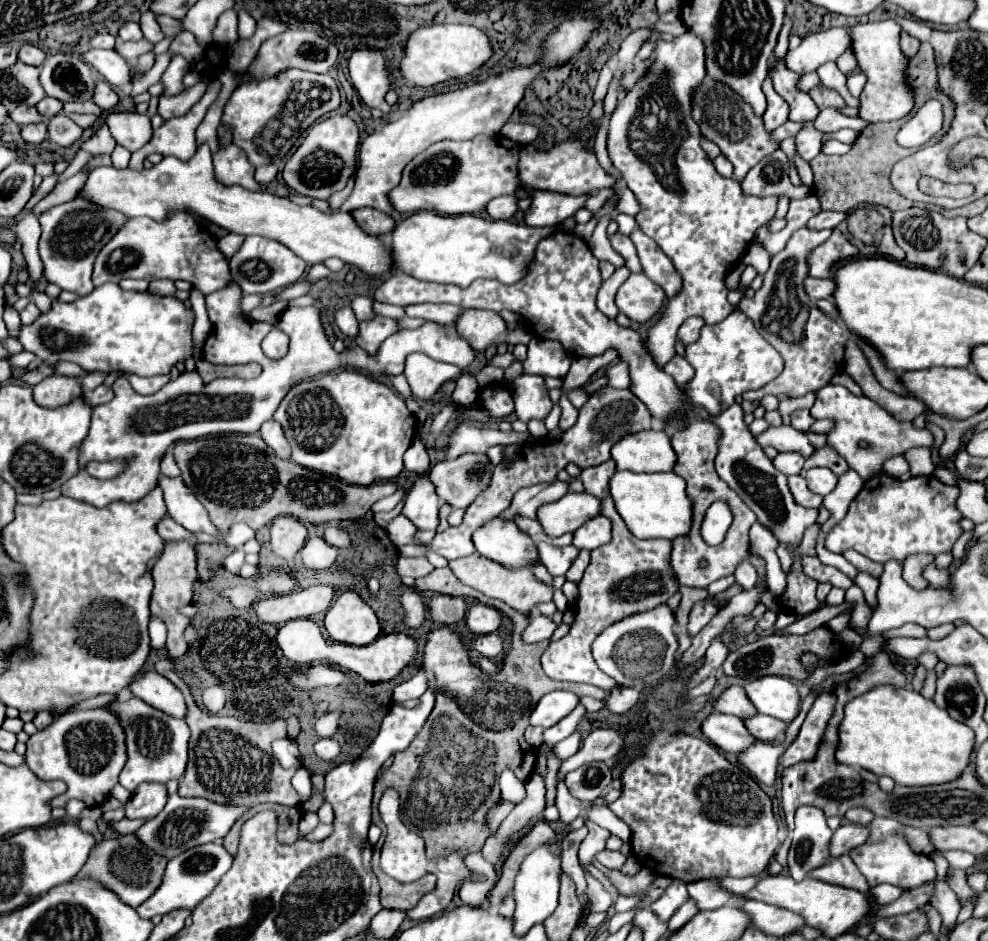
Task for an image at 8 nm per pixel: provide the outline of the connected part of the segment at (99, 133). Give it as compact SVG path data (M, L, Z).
M100 125L100 127L96 129L96 133L94 133L88 141L82 143L82 149L88 151L88 153L102 155L102 153L112 153L114 145L116 145L116 141L114 141L114 137L110 135L108 127L106 127L106 125Z

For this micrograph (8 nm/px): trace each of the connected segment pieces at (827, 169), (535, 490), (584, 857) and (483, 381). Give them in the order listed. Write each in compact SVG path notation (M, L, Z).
M892 121L892 123L880 123L880 125L868 125L858 139L854 141L852 149L846 155L816 155L810 161L810 167L814 171L814 189L822 203L824 211L852 211L860 205L882 205L890 211L896 209L908 209L912 205L918 205L914 201L904 199L890 183L890 171L892 167L912 155L916 149L904 149L896 143L896 131L900 129L904 121Z
M552 481L552 483L538 483L526 489L520 489L514 495L512 505L500 515L504 519L512 519L514 513L520 513L524 517L536 519L536 509L544 503L552 503L568 493L568 481Z
M586 819L586 827L590 829L590 833L586 835L586 839L584 839L582 845L580 845L580 863L582 863L582 867L584 867L584 865L590 865L590 863L596 859L596 855L598 855L600 851L604 851L606 837L610 835L606 829L598 827L596 823L592 823L592 821L588 821L588 819Z
M486 366L478 372L478 374L476 375L476 379L482 387L486 387L503 380L503 376L503 369L492 366Z

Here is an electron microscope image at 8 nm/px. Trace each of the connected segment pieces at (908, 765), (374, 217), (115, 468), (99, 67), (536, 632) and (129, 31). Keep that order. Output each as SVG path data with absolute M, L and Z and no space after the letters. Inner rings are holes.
M880 685L844 707L844 719L838 725L836 761L872 771L878 777L888 775L900 785L918 787L956 779L966 769L972 747L972 729L954 721L934 701L910 689Z
M370 207L354 209L352 217L368 235L388 235L394 229L394 219L390 215Z
M117 459L110 462L89 462L86 471L90 471L90 475L94 477L102 477L102 479L108 479L108 477L114 477L116 473L121 473L124 470L126 461Z
M90 49L84 61L94 67L112 87L124 87L130 83L130 65L116 53L108 49ZM128 65L128 67L126 67Z
M534 615L530 619L530 625L524 629L522 639L528 639L528 643L536 643L536 641L544 641L550 639L556 631L556 623L550 617L544 615Z
M124 23L118 35L122 41L140 41L142 39L142 31L138 23Z

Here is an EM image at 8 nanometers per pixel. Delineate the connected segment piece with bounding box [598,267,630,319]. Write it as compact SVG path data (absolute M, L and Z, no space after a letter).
M620 267L620 269L616 269L614 275L612 275L608 281L604 281L602 287L600 287L600 293L598 293L598 309L600 309L608 319L616 319L618 313L620 313L620 309L618 309L616 303L614 303L614 297L616 297L616 293L618 293L618 287L628 279L628 275L630 275L630 271L628 271L626 267Z

